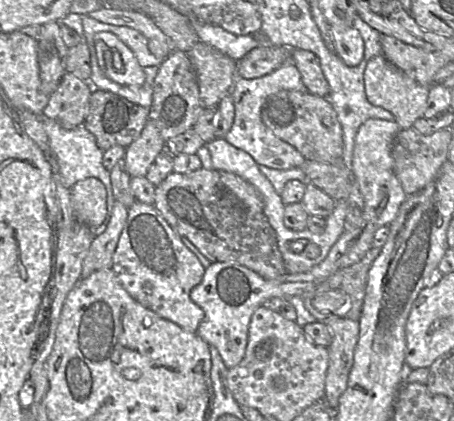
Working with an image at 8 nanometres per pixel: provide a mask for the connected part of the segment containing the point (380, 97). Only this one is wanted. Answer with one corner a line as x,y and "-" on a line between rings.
382,55
371,58
367,63
364,88
367,100
372,105
391,112
401,129
413,128
413,123
424,116
430,87
420,85

